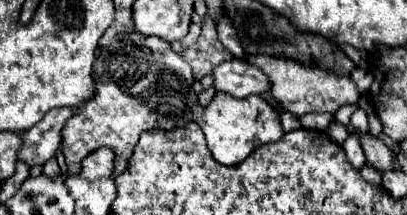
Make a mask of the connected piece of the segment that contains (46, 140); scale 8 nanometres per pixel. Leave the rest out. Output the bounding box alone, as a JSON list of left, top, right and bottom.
[18,107,74,167]

